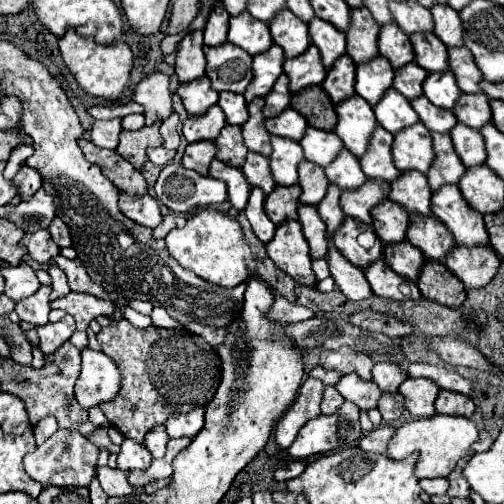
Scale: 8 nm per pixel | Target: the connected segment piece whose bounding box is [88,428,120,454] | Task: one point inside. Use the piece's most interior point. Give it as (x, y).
(100, 439)

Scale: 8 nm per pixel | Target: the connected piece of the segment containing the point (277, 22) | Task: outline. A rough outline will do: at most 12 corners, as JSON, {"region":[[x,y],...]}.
{"region":[[288,8],[270,22],[276,44],[286,58],[310,46],[308,26]]}

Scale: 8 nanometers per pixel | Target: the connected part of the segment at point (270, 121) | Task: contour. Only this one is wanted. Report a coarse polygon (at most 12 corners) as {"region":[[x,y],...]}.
{"region":[[288,108],[264,126],[270,134],[300,140],[304,116]]}

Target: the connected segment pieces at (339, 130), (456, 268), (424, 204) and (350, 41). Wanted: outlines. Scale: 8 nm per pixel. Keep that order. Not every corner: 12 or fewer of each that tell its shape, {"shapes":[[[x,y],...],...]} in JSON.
{"shapes":[[[358,94],[336,104],[334,132],[360,158],[376,128],[372,106]],[[454,246],[444,264],[466,288],[496,276],[490,246]],[[402,172],[388,194],[408,212],[430,216],[424,174]],[[366,6],[350,10],[346,54],[378,54],[380,24]]]}

